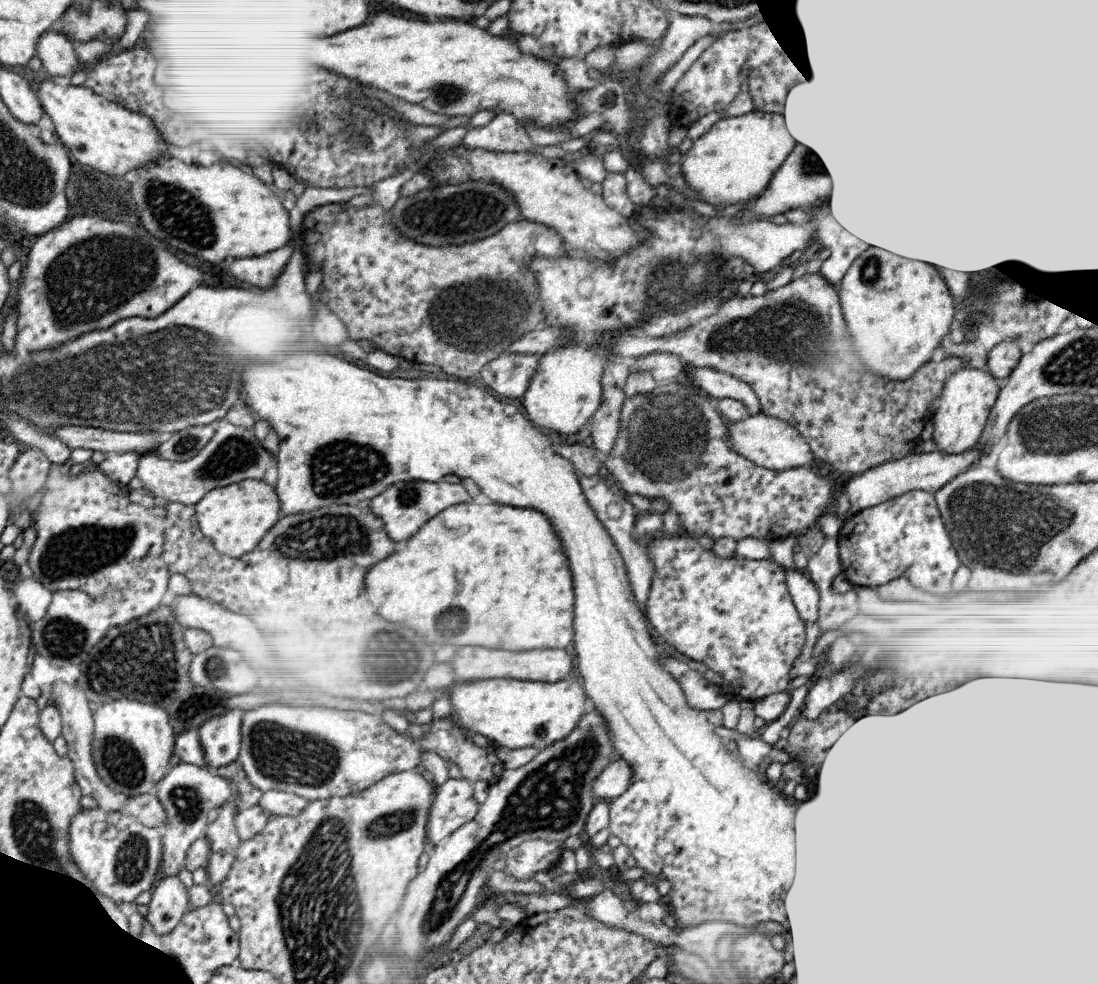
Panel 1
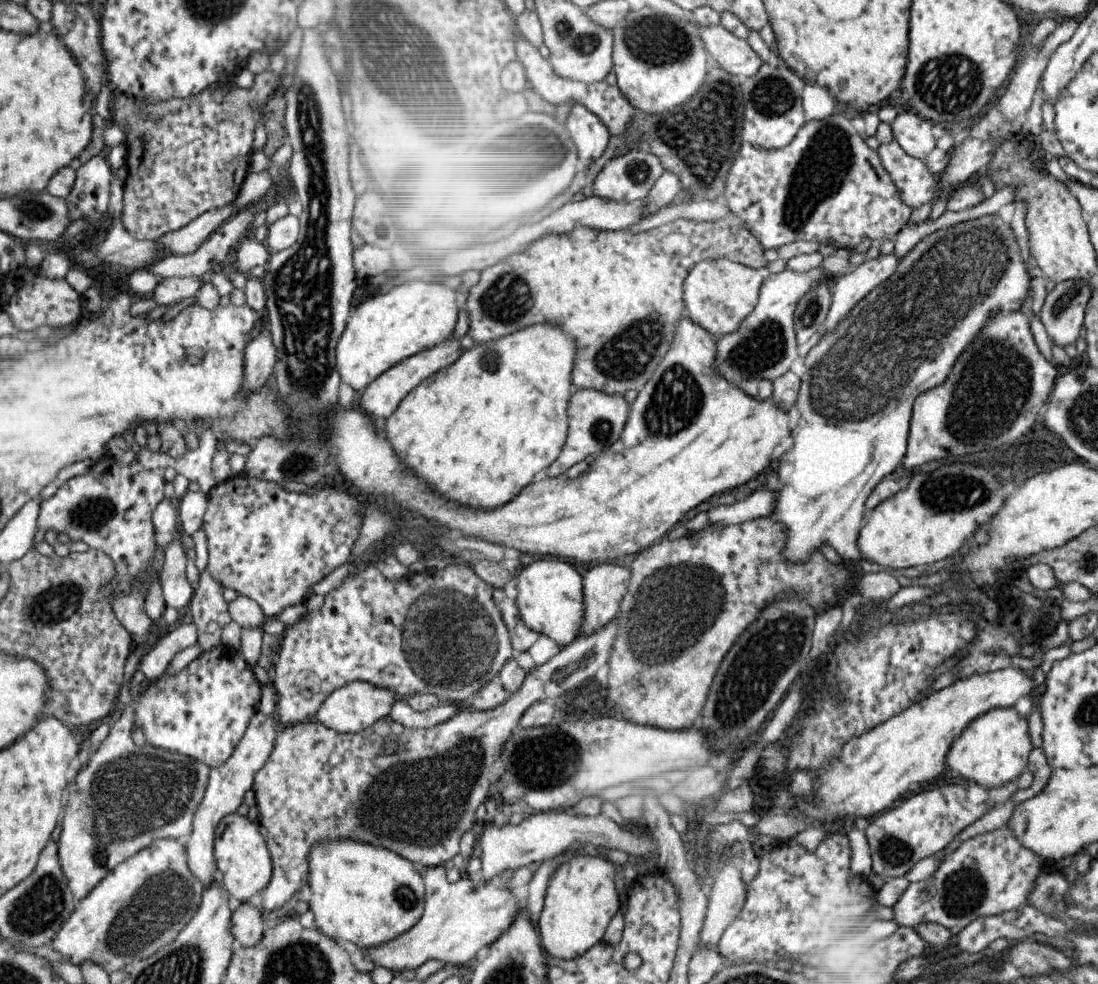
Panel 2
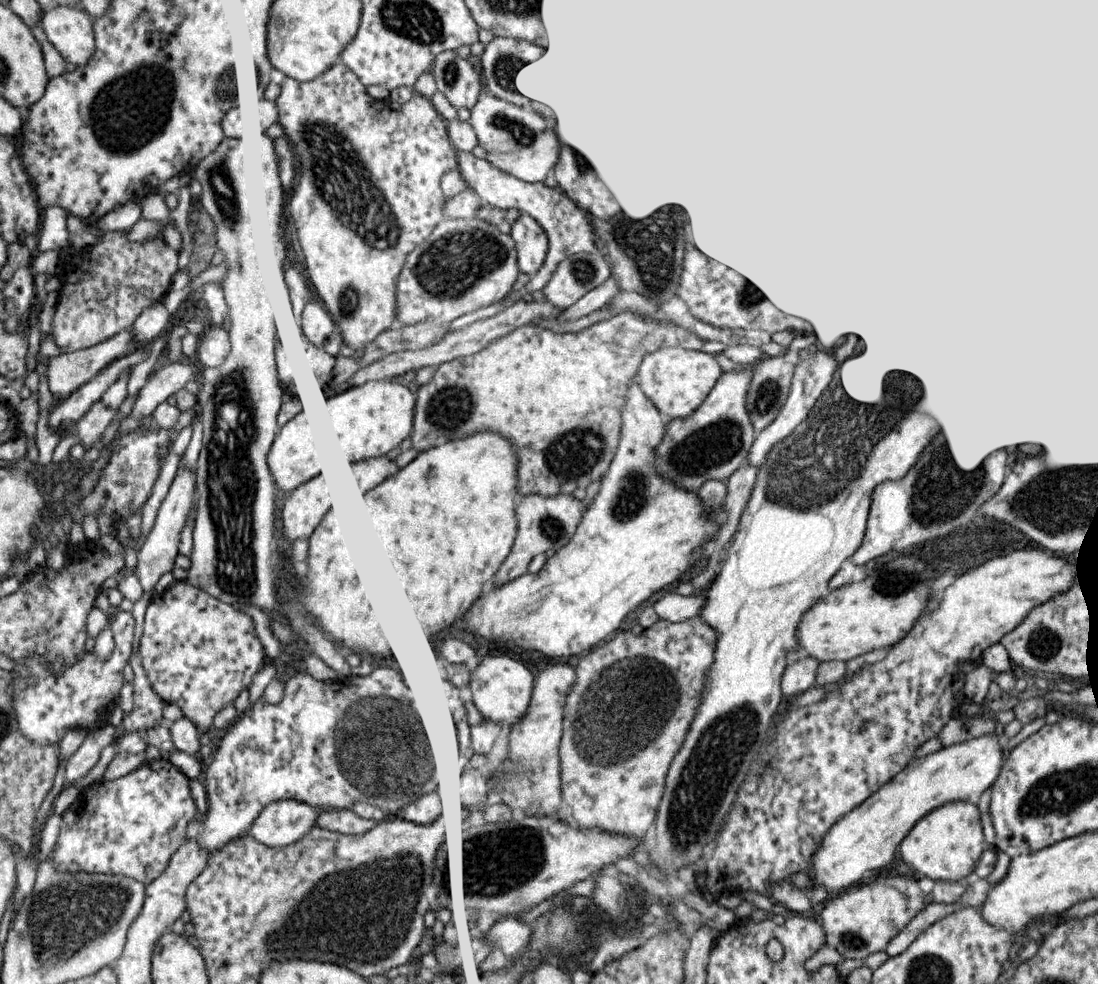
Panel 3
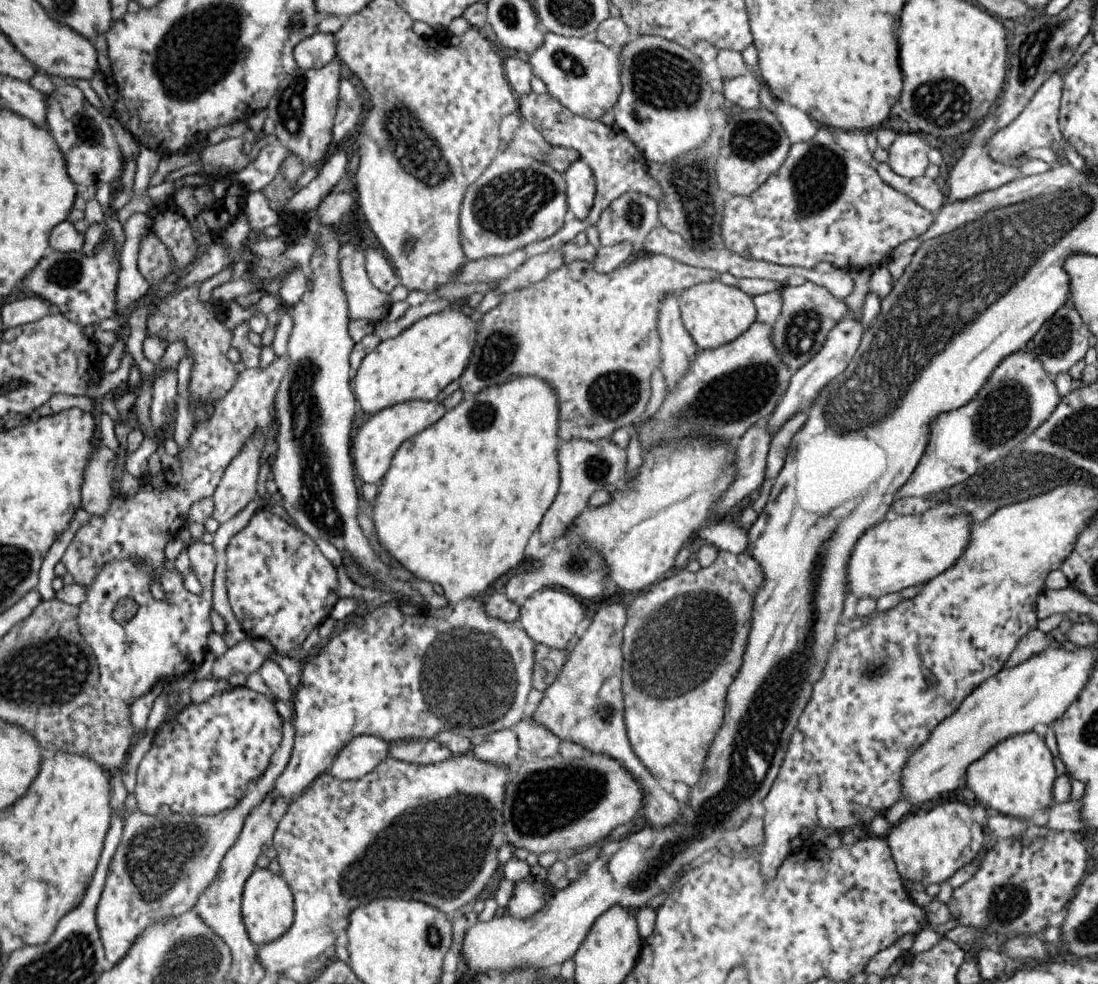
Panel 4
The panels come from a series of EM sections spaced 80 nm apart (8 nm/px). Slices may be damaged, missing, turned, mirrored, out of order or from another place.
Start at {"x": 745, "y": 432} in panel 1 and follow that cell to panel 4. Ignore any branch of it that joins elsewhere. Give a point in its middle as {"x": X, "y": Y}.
{"x": 360, "y": 756}

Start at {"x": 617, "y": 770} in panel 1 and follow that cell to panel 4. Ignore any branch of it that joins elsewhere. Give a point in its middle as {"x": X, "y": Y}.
{"x": 237, "y": 486}

